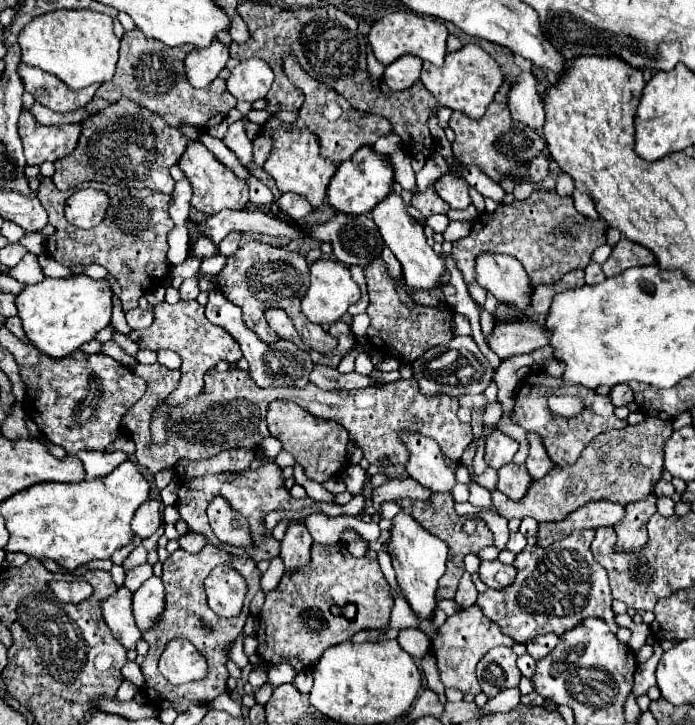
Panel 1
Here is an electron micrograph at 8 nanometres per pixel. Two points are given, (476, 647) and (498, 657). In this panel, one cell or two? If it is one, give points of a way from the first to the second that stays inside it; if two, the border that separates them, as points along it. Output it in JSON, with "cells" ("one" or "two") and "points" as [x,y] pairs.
{"cells":"two","points":[[482,691],[476,677],[476,667],[479,660],[494,647],[500,645],[512,647]]}

